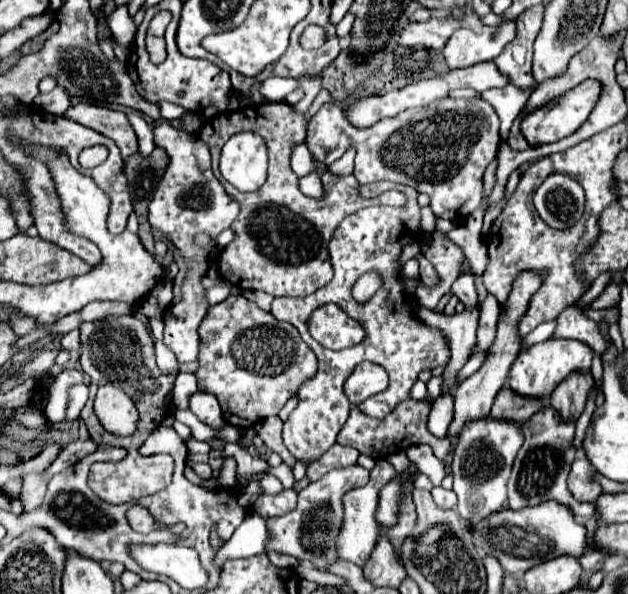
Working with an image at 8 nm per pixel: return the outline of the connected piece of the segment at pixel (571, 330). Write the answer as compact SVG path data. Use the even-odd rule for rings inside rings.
M568 305L556 319L556 331L554 337L562 339L578 339L594 349L594 353L602 353L606 349L606 341L602 339L598 325L584 315L586 307L580 305Z

